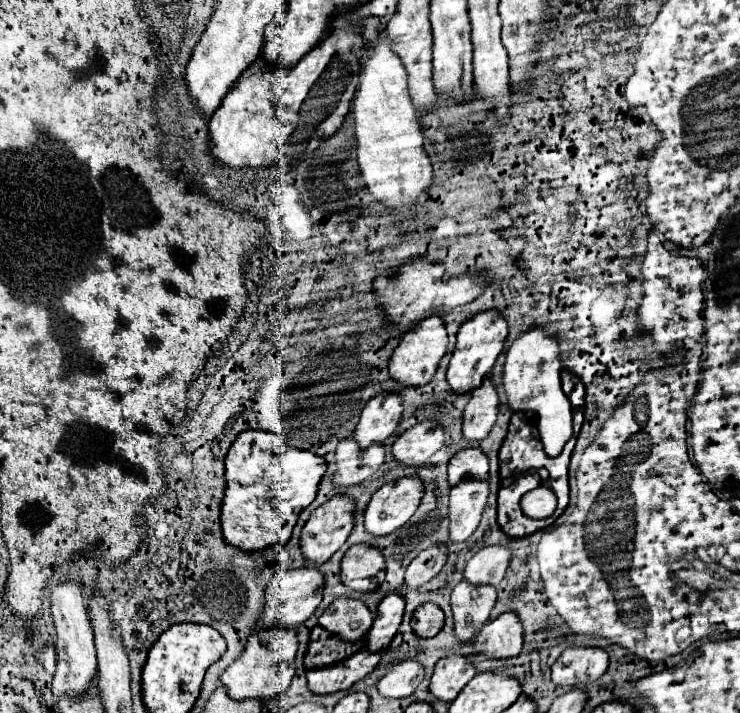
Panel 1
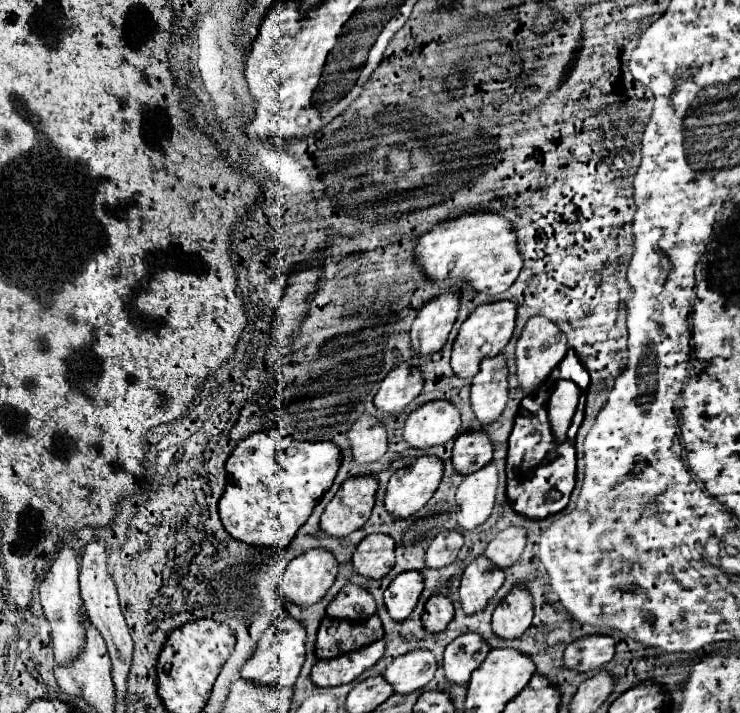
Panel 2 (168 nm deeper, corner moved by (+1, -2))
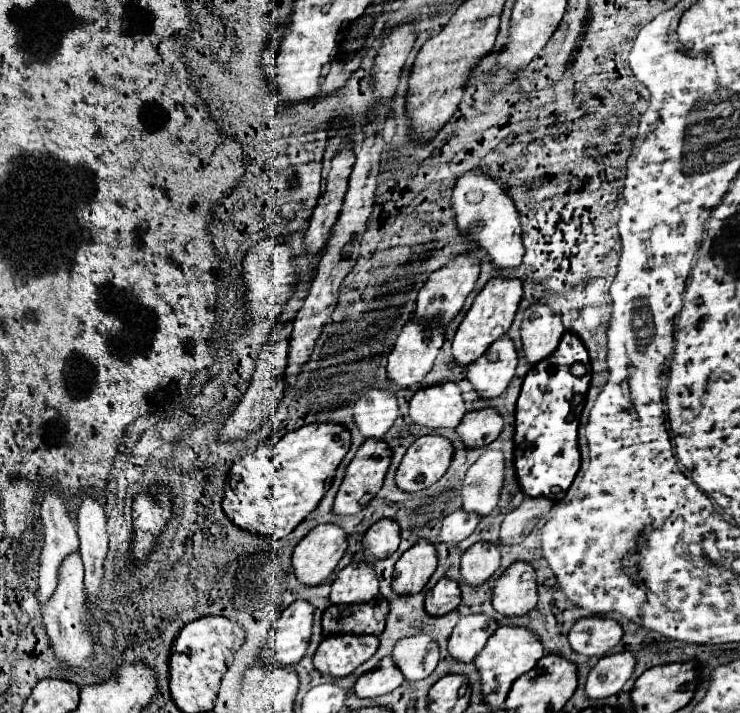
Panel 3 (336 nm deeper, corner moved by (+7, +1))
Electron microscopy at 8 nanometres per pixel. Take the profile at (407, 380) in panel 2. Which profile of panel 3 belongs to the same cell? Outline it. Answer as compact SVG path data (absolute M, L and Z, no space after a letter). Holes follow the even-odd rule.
M411 321L403 327L389 353L387 379L393 385L415 385L431 371L435 355L443 343L445 327L421 327L423 321Z

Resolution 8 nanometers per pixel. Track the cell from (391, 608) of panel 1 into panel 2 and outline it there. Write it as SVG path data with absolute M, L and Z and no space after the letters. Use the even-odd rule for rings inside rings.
M417 570L401 572L385 590L385 604L395 620L405 620L423 592L423 574Z

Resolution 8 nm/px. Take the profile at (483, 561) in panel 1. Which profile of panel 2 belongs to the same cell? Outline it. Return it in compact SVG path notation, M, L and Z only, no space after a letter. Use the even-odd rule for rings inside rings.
M509 526L501 530L487 546L485 556L495 564L507 570L523 552L527 542L527 530L523 526Z

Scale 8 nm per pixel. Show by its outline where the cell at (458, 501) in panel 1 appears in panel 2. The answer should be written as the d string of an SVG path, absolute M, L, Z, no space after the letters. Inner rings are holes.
M487 464L485 468L465 476L463 484L457 488L457 520L461 530L475 530L481 526L495 506L497 494L497 468Z

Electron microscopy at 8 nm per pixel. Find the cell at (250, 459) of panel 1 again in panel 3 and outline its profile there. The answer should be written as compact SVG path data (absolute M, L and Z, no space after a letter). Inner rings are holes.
M333 423L305 425L287 433L275 444L269 440L259 443L229 469L223 493L225 515L239 529L247 529L249 533L275 539L287 537L317 507L349 445L349 431Z

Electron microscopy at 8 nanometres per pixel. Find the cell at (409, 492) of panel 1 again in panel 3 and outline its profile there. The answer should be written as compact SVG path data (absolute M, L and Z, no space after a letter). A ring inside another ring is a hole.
M419 437L405 453L395 483L405 493L419 493L439 481L453 457L453 445L445 437Z

